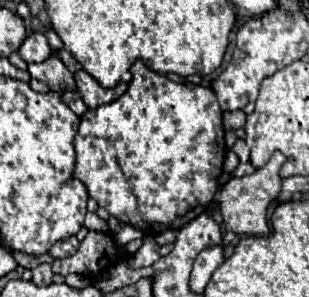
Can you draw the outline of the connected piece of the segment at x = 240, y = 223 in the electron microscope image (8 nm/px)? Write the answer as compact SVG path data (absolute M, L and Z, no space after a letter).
M275 152L263 168L259 168L253 174L243 176L243 178L231 178L223 188L217 190L213 200L219 204L225 230L231 230L239 236L265 236L265 234L269 234L267 208L281 192L279 168L283 166L283 162L285 162L285 156L281 152Z

